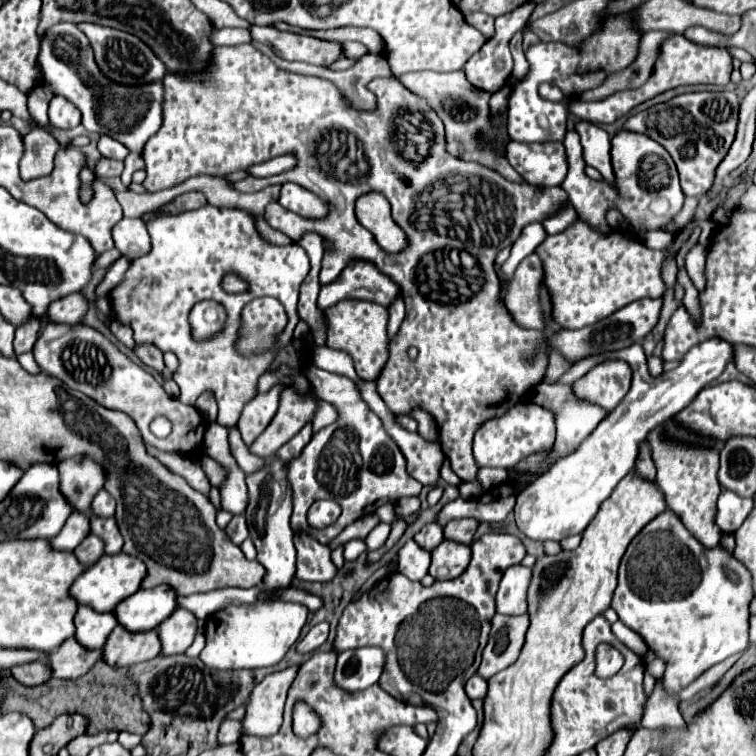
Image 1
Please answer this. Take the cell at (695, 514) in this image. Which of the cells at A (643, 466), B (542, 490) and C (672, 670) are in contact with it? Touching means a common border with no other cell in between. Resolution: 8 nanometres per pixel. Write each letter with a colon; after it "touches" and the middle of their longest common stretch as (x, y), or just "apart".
A: touches (653, 461)
B: touches (653, 430)
C: touches (689, 531)

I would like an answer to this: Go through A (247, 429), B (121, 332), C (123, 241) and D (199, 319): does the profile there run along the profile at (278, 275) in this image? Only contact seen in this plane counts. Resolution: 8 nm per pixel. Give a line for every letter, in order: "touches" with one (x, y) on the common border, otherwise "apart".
A: touches (244, 406)
B: touches (128, 325)
C: touches (150, 244)
D: touches (218, 332)

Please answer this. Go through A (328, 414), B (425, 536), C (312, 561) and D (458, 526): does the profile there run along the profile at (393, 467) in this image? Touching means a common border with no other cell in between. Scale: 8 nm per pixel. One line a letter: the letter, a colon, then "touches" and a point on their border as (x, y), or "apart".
A: touches (336, 413)
B: apart
C: touches (312, 537)
D: apart

